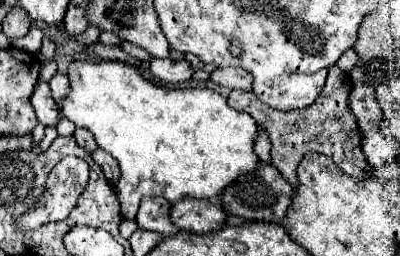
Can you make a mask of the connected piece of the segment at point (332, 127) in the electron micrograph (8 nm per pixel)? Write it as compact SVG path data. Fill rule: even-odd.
M332 66L322 94L308 108L290 110L290 112L274 110L274 108L266 106L264 102L258 102L258 98L252 92L244 92L244 90L232 90L228 96L228 104L240 112L248 112L256 120L256 124L270 134L272 164L282 172L282 176L292 186L298 186L296 168L308 152L318 152L318 154L332 158L342 172L354 176L354 178L368 178L368 176L374 176L374 170L370 168L370 164L362 152L360 130L358 130L352 110L348 108L350 90L352 90L350 76L344 74L338 66Z

